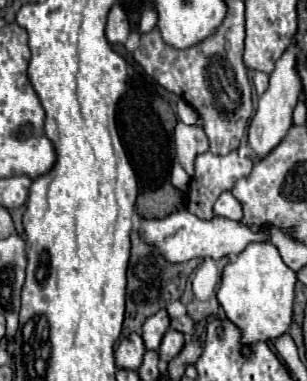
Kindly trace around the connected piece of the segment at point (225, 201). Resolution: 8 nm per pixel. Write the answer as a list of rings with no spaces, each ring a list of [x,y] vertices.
[[[230,191],[222,193],[220,199],[214,205],[214,215],[218,217],[226,217],[232,221],[240,221],[242,219],[242,205],[234,199],[234,195]]]

